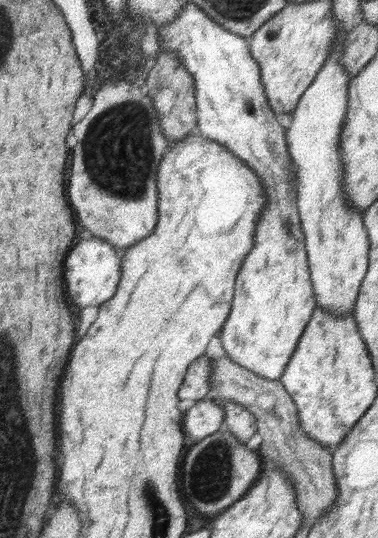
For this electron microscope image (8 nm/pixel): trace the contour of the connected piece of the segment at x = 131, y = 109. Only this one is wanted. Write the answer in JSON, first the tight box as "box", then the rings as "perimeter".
{"box":[68,79,170,253],"perimeter":[[[108,79],[96,92],[90,111],[72,127],[77,144],[72,148],[72,164],[68,178],[68,199],[76,209],[78,223],[90,231],[90,235],[112,243],[123,253],[134,243],[151,235],[158,221],[158,190],[156,177],[162,157],[170,145],[162,133],[158,113],[146,89],[136,87],[128,79]]]}

